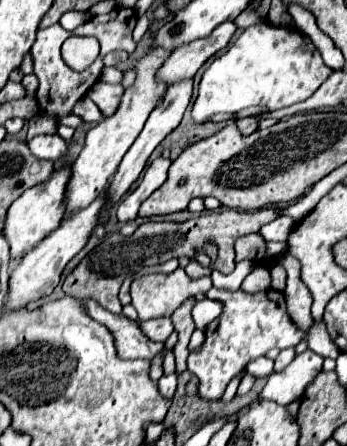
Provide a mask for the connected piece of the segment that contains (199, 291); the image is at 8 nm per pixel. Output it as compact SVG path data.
M183 268L171 274L145 274L131 284L133 306L139 320L171 316L187 296L205 296L211 288L211 278L191 280Z

